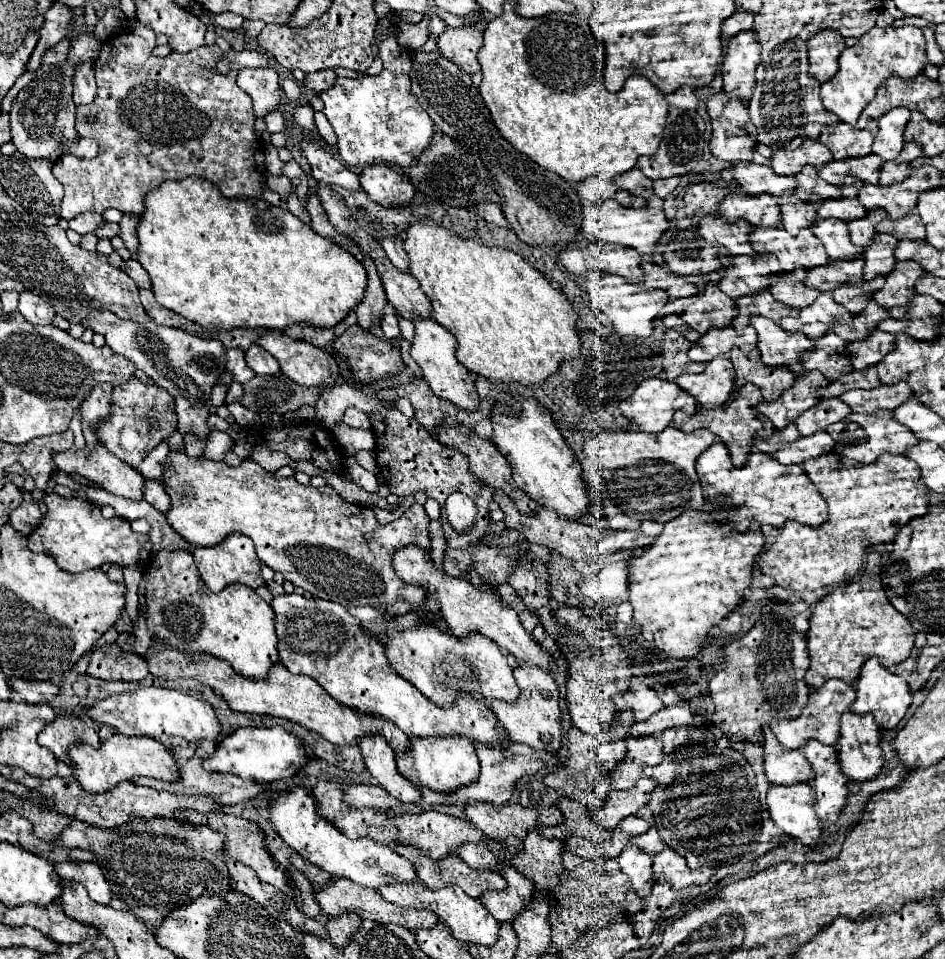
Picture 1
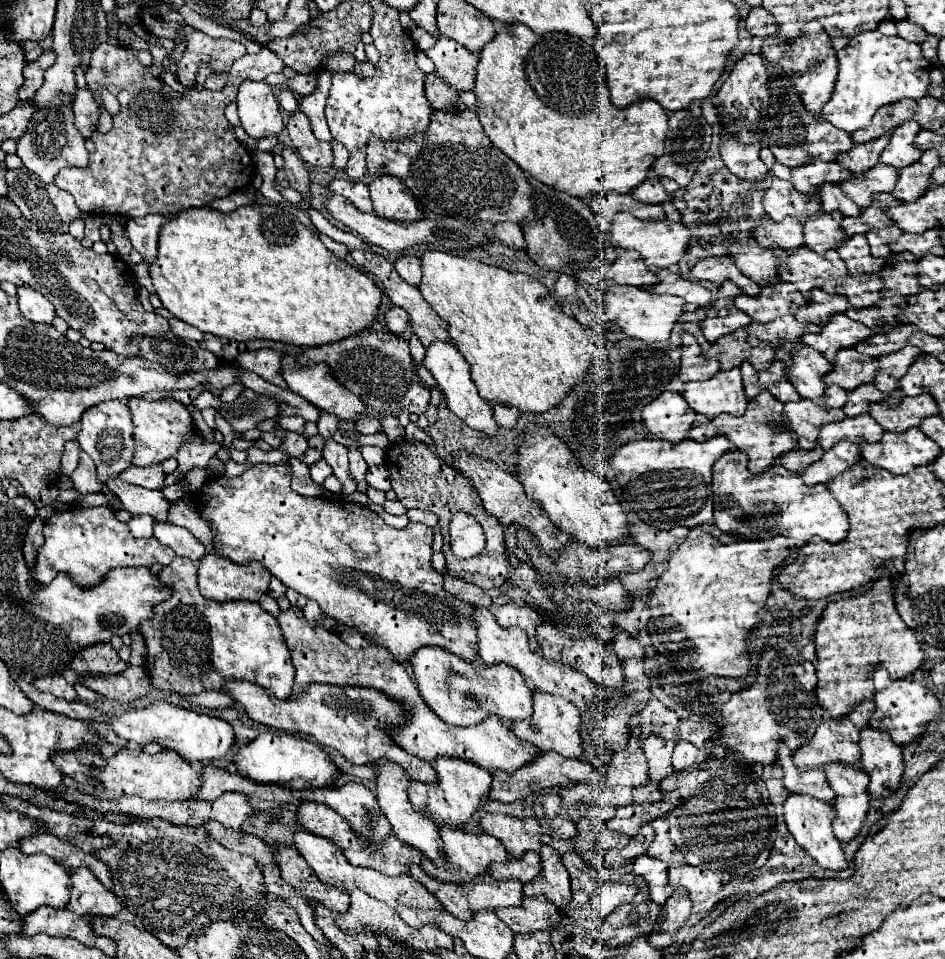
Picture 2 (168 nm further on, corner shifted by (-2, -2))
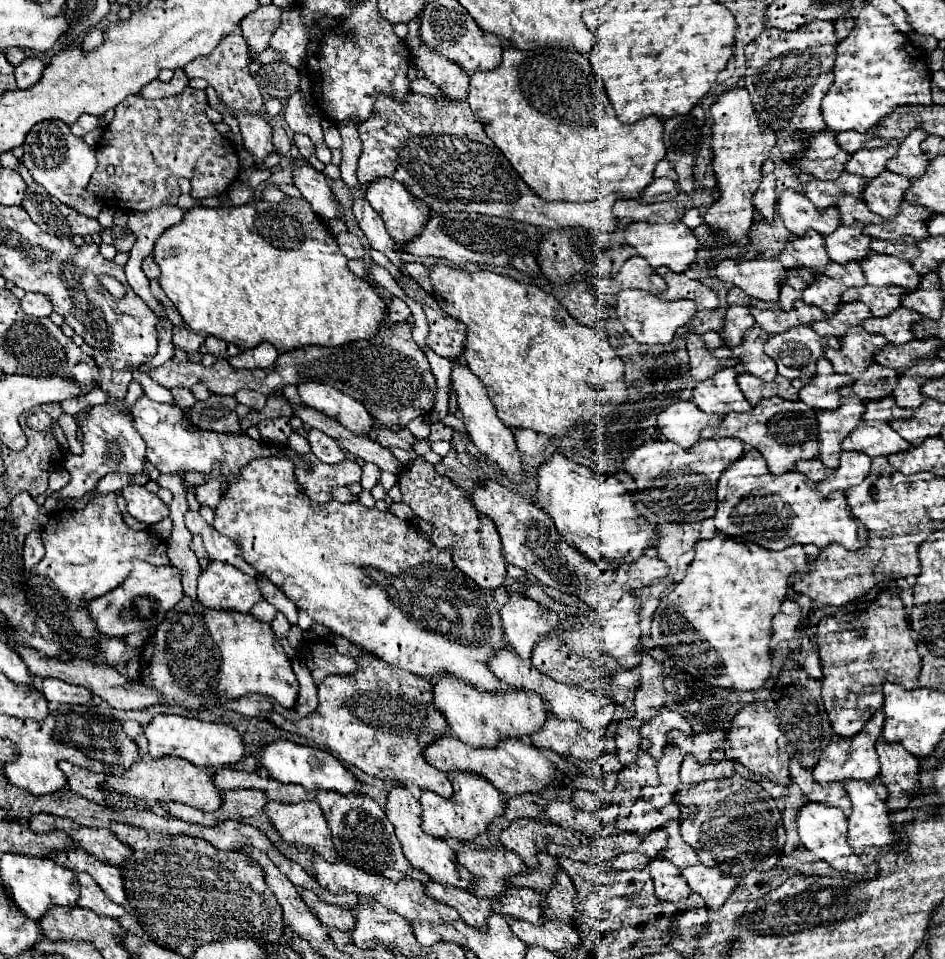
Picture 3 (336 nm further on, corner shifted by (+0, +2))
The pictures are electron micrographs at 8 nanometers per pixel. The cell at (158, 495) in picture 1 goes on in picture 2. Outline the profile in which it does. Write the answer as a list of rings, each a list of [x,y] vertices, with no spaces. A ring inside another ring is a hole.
[[[182,500],[174,502],[174,504],[170,506],[168,522],[190,530],[190,532],[206,546],[206,552],[208,552],[208,554],[218,552],[216,546],[214,546],[214,534],[212,534],[210,526],[208,526],[206,520],[198,514],[198,510],[192,508],[190,504],[186,504],[186,502],[182,502]]]

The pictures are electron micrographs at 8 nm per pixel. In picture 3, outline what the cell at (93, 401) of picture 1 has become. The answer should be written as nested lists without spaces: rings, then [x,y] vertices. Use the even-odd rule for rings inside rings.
[[[138,382],[130,384],[126,394],[126,412],[122,408],[114,408],[114,404],[106,402],[102,406],[92,406],[88,414],[80,422],[82,430],[82,446],[84,454],[69,453],[64,461],[64,468],[70,472],[70,484],[60,490],[60,500],[66,498],[80,498],[86,492],[94,490],[98,480],[110,472],[126,472],[126,474],[140,474],[144,468],[144,440],[134,428],[134,420],[130,414],[132,404],[142,396],[142,386]]]

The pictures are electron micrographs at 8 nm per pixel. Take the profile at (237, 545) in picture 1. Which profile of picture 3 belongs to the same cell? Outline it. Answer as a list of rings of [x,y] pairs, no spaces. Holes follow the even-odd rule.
[[[210,562],[198,576],[198,600],[206,608],[250,612],[260,598],[258,580],[230,564]]]

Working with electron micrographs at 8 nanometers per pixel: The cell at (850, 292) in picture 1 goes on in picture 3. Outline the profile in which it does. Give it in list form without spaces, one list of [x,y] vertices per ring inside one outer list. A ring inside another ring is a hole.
[[[902,306],[902,308],[896,308],[892,316],[866,318],[862,322],[862,328],[870,334],[882,334],[892,344],[906,344],[914,338],[910,324],[916,320],[920,320],[920,314]]]

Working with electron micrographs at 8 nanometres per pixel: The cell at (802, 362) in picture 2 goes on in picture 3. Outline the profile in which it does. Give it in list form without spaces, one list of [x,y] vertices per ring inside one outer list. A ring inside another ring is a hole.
[[[822,358],[816,364],[816,374],[812,380],[800,390],[800,400],[812,408],[824,408],[824,410],[834,410],[838,408],[840,394],[836,394],[836,388],[842,384],[848,384],[854,380],[852,376],[844,374],[834,374],[832,364]]]

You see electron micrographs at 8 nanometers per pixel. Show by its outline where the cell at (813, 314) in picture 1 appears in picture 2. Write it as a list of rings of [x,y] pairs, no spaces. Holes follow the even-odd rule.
[[[836,314],[826,326],[822,326],[820,334],[804,336],[804,344],[822,352],[830,362],[832,360],[836,362],[838,350],[854,348],[856,344],[864,342],[870,336],[872,336],[872,330],[864,328],[864,324],[856,324],[846,314]]]

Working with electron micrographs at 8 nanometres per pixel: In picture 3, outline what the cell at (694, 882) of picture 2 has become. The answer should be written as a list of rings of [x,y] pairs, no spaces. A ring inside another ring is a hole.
[[[696,864],[680,869],[680,878],[690,884],[690,890],[700,894],[706,902],[706,908],[720,908],[738,886],[740,878],[730,876],[718,868],[708,868],[704,864]]]

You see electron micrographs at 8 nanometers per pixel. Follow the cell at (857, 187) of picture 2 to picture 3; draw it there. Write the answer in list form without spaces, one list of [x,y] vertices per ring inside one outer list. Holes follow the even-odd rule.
[[[882,172],[882,176],[868,180],[862,192],[862,200],[874,214],[890,218],[896,214],[898,202],[902,200],[908,184],[910,180],[906,180],[906,176],[894,176],[892,172]]]

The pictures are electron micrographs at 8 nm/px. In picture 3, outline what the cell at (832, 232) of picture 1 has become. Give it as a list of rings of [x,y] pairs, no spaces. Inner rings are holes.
[[[868,252],[868,256],[858,264],[866,276],[866,282],[872,286],[902,286],[906,290],[914,290],[920,282],[920,274],[916,274],[906,260],[894,256]]]

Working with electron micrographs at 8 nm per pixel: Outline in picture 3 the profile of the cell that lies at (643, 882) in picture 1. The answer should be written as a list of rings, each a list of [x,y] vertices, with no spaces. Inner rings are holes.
[[[654,858],[648,864],[650,878],[654,880],[654,890],[660,900],[680,902],[690,896],[688,884],[680,878],[680,868],[670,864],[664,858]]]

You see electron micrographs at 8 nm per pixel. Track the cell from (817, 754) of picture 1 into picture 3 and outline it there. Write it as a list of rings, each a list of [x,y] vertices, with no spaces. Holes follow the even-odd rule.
[[[844,780],[842,786],[846,788],[846,794],[850,796],[852,808],[850,808],[850,816],[848,816],[848,844],[852,848],[864,848],[864,846],[886,846],[892,844],[896,840],[896,836],[892,834],[892,824],[888,818],[888,808],[886,808],[886,786],[880,784],[880,780],[874,782],[866,782],[866,780]]]

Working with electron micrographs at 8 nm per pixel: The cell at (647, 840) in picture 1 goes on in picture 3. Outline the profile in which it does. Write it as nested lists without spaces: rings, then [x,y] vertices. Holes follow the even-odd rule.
[[[668,824],[668,826],[664,826],[664,832],[668,832],[668,844],[662,850],[662,858],[666,858],[668,862],[674,862],[678,868],[686,868],[686,866],[698,864],[696,852],[692,850],[692,846],[688,846],[682,840],[678,826]]]

